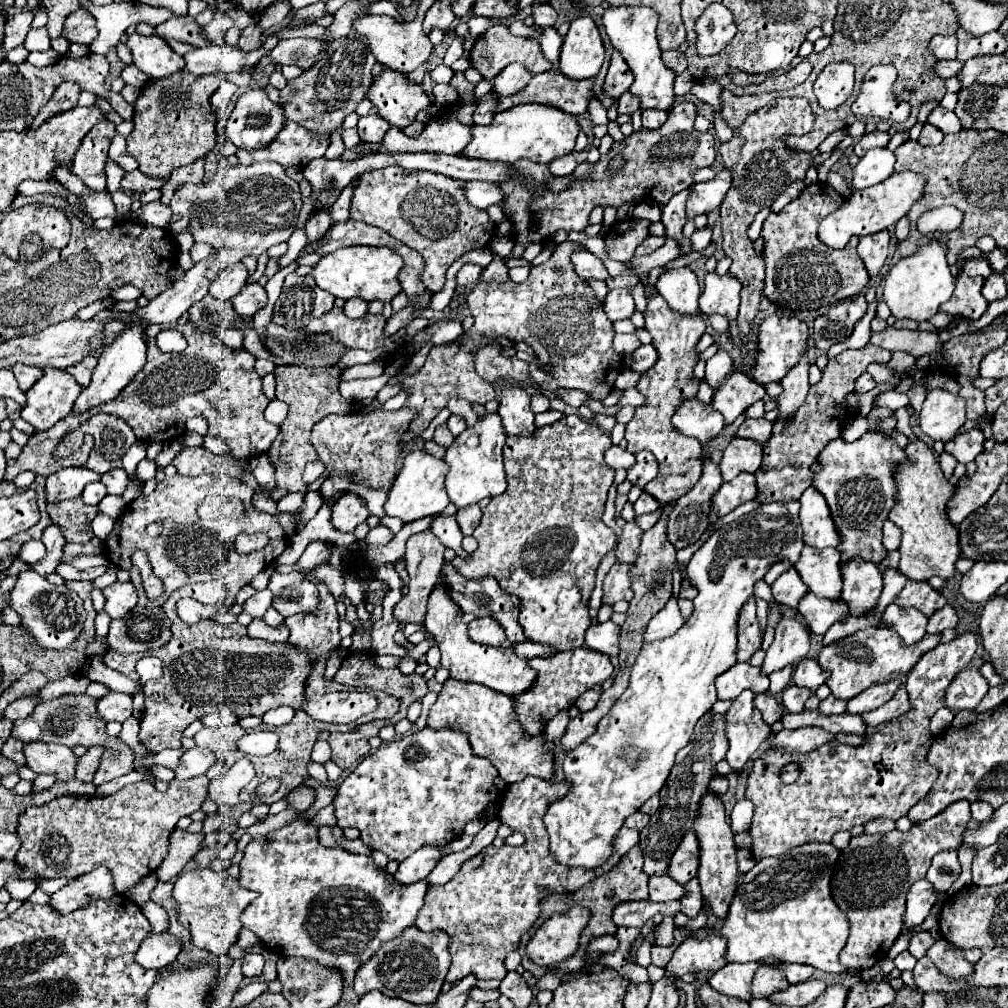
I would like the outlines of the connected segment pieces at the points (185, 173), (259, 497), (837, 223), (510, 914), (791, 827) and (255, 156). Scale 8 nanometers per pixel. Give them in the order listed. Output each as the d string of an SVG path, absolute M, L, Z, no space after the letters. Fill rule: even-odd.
M195 160L193 164L187 164L187 166L181 166L181 168L175 168L171 172L171 178L165 186L165 190L161 190L161 202L169 206L169 200L171 200L171 194L175 192L175 188L183 182L189 182L189 184L199 184L203 182L203 164L205 160Z
M257 492L253 496L252 503L254 508L259 511L269 513L270 515L276 516L279 514L277 510L277 503L272 499L269 492Z
M905 170L899 174L891 174L887 180L879 182L875 188L853 192L839 210L829 214L821 222L819 240L827 244L829 248L843 248L847 246L851 236L869 236L869 234L881 232L897 224L897 220L909 212L909 208L923 196L923 188L925 188L925 178L921 174Z
M535 776L511 784L501 804L499 820L511 824L515 832L525 834L527 842L519 848L487 846L477 856L463 862L455 878L443 888L435 886L427 892L425 904L419 910L413 926L423 932L443 930L449 934L449 952L453 962L447 972L447 982L457 982L467 974L475 974L479 980L503 980L507 974L503 960L509 952L517 950L521 934L527 932L539 918L539 904L545 898L543 890L575 892L589 880L611 870L611 866L617 866L621 856L639 842L639 832L623 826L623 830L619 830L619 838L615 840L615 854L611 854L603 866L597 866L595 870L559 866L559 862L551 858L543 814L547 812L547 806L555 802L555 798L563 798L567 790L571 790L567 780L545 782Z
M963 632L955 636L951 642L939 644L931 652L923 654L923 658L919 658L919 662L907 674L905 688L909 694L911 710L879 726L879 730L867 736L867 742L859 748L853 748L849 744L829 742L807 754L787 752L783 748L771 748L763 752L753 762L753 770L747 778L747 790L745 790L745 796L755 804L755 816L751 824L753 858L761 860L765 856L779 856L807 842L831 842L835 832L851 830L853 826L867 824L869 820L875 820L875 818L897 820L905 816L907 810L911 810L911 806L915 806L915 802L919 802L919 798L923 798L927 790L931 790L933 782L937 780L937 770L927 762L927 750L933 740L929 732L929 718L943 706L945 688L969 664L977 646L979 646L979 636L975 632ZM791 760L801 764L801 776L797 778L797 782L787 786L781 782L781 768Z
M285 118L283 130L275 136L275 142L271 142L271 146L265 146L263 150L241 150L239 158L245 166L251 166L255 162L277 162L283 168L303 168L307 166L307 162L321 158L327 146L329 136L309 132L303 126Z

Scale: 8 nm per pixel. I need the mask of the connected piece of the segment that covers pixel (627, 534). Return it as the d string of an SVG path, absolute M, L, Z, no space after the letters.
M629 522L623 526L621 538L615 548L615 558L621 564L633 564L639 554L639 542L641 542L641 528L635 522Z

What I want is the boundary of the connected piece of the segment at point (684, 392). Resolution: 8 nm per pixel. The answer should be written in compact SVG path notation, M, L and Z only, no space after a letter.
M657 294L647 302L645 310L645 328L653 336L653 346L659 352L657 364L643 374L643 378L637 384L637 390L647 396L647 404L639 406L633 420L627 424L625 440L629 452L639 452L643 448L651 450L659 462L659 473L655 480L651 480L645 486L645 492L651 494L661 508L673 506L695 482L701 478L701 444L695 438L687 438L685 434L679 434L671 426L671 416L675 414L677 406L681 404L681 398L691 398L697 394L699 380L693 378L693 368L697 364L697 352L695 346L699 338L705 334L705 320L703 316L687 316L687 314L675 314L663 302L663 298Z

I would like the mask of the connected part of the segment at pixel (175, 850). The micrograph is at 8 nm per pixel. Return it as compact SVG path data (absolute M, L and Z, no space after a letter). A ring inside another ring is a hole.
M173 830L173 834L169 836L167 858L155 870L157 878L161 882L169 882L171 878L179 876L183 866L201 850L201 842L203 842L201 832L191 834L191 832L185 832L185 830Z

